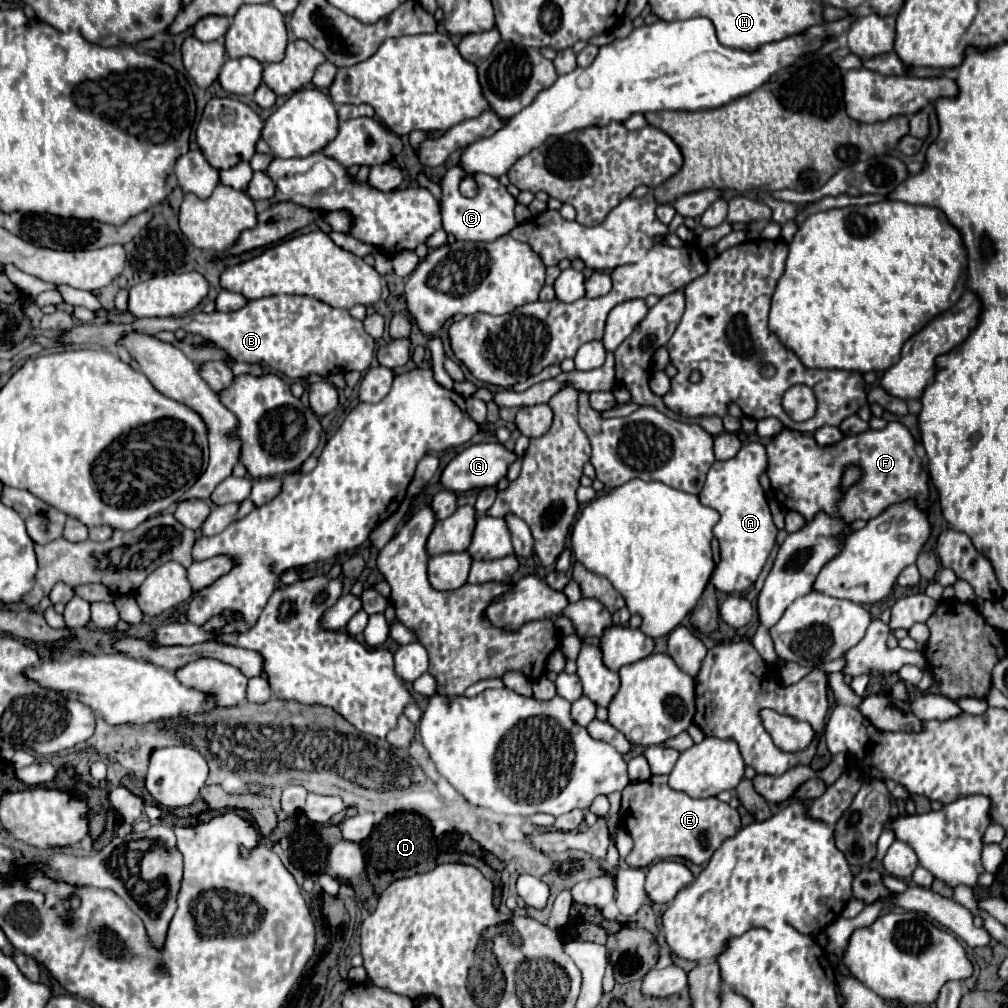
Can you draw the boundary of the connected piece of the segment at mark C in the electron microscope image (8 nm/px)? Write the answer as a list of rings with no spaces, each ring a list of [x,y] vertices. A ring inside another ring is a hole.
[[[459,166],[449,168],[449,170],[445,172],[445,176],[441,178],[441,188],[443,188],[443,210],[441,210],[441,214],[443,214],[443,228],[445,228],[445,232],[453,234],[457,240],[493,242],[497,236],[503,236],[503,234],[507,234],[511,228],[517,226],[517,220],[515,220],[515,214],[513,214],[517,202],[515,202],[515,198],[507,192],[507,188],[505,188],[503,184],[499,184],[499,180],[495,180],[495,178],[491,178],[491,176],[487,176],[487,174],[477,174],[475,180],[477,180],[477,184],[479,184],[479,194],[477,194],[475,198],[465,198],[465,196],[461,196],[459,188],[455,186],[455,168],[459,168]]]

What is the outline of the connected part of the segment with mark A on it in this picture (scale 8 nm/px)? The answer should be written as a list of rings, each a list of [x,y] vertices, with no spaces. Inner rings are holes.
[[[755,442],[745,444],[731,460],[715,462],[709,468],[705,486],[699,492],[699,502],[721,514],[721,520],[713,528],[713,536],[719,540],[721,560],[713,570],[711,582],[727,594],[741,594],[755,584],[777,538],[777,528],[759,484],[759,474],[765,472],[765,466],[765,446]]]

